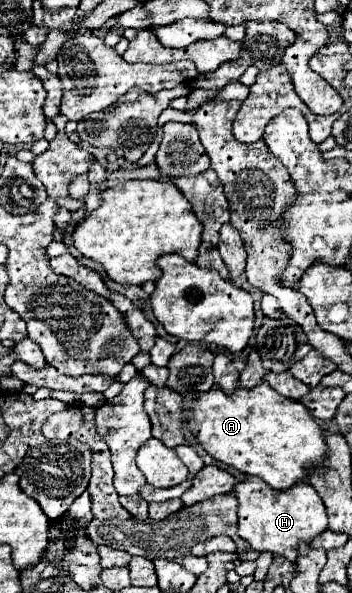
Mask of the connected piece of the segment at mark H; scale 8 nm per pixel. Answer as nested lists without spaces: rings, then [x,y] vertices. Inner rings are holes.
[[[245,477],[245,481],[235,485],[233,493],[239,499],[239,535],[259,553],[269,551],[295,563],[299,543],[311,543],[321,535],[321,531],[327,529],[323,501],[309,483],[299,483],[285,491],[275,491],[259,477]]]

